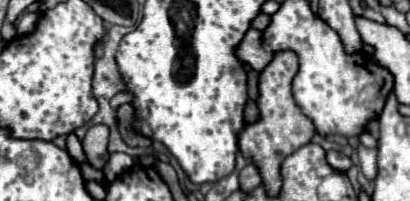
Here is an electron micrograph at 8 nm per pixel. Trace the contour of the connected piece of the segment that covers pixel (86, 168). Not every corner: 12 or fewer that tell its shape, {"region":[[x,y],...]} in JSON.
{"region":[[88,162],[80,164],[84,180],[96,180],[106,184],[102,170],[90,166]]}

